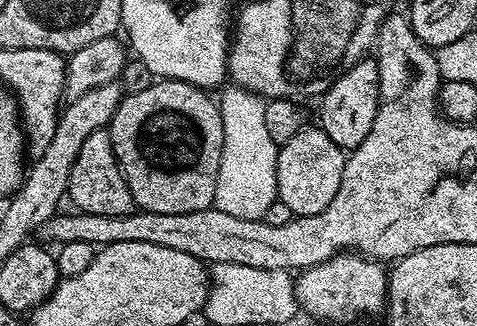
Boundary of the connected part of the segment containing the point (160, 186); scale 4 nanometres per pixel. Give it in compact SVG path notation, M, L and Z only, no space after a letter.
M173 78L156 80L150 88L133 94L125 93L120 99L120 107L114 112L110 125L107 127L108 135L114 144L114 156L126 176L126 182L132 193L133 203L141 210L150 212L202 212L213 209L214 188L218 184L218 164L222 164L222 116L217 99L209 91L200 90L194 84L179 82Z

